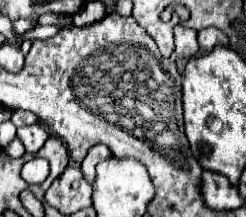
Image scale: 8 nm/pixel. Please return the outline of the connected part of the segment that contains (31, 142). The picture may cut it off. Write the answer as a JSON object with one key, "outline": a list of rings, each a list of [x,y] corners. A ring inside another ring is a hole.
{"outline":[[[26,125],[18,129],[18,139],[24,143],[28,153],[36,153],[48,139],[48,133],[40,125]]]}

